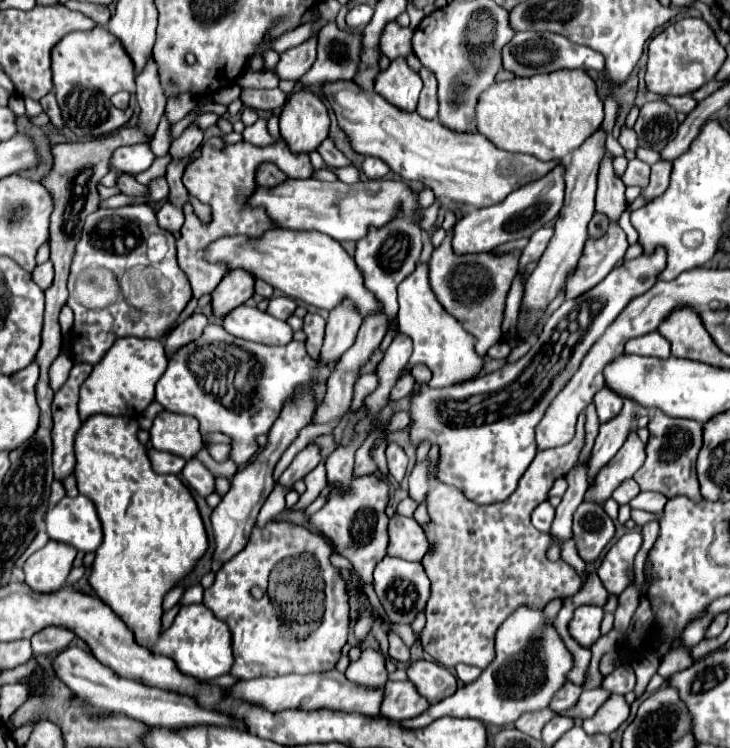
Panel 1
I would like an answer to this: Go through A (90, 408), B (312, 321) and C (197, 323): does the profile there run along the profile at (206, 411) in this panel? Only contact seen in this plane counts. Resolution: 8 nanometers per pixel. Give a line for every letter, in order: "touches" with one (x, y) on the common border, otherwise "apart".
A: touches (160, 377)
B: touches (308, 353)
C: touches (190, 342)

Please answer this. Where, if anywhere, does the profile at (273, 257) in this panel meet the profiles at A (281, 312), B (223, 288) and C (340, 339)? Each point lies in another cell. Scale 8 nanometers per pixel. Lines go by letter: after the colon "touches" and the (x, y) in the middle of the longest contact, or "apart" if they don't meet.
A: touches (291, 297)
B: touches (245, 270)
C: touches (353, 307)

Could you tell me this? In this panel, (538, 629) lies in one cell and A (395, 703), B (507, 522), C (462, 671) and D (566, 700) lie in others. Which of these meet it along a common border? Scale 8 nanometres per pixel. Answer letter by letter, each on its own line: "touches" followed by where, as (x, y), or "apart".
A: touches (413, 717)
B: touches (502, 623)
C: touches (474, 679)
D: touches (555, 693)

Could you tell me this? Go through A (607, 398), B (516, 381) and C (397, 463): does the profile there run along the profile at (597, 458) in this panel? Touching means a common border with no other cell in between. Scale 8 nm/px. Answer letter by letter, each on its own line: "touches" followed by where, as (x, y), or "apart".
A: touches (614, 415)
B: apart
C: apart

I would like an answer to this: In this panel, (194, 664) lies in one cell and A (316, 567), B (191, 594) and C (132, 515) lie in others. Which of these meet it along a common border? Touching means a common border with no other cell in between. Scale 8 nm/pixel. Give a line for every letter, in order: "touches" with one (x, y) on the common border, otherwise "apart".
A: touches (229, 631)
B: touches (192, 603)
C: touches (156, 641)

